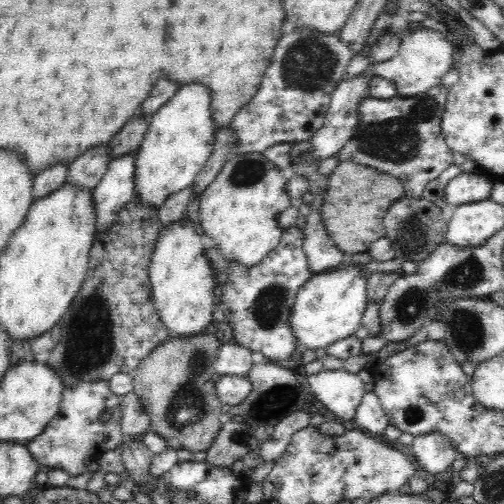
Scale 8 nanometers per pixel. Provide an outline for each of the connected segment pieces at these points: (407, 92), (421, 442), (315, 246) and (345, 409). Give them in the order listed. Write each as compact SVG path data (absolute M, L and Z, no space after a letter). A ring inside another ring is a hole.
M432 29L407 32L402 39L399 52L391 60L372 65L373 76L391 80L400 96L414 96L438 85L442 85L443 76L452 70L455 60L454 46L444 33Z
M434 431L415 436L411 442L412 454L418 468L435 475L444 472L458 455L450 437Z
M325 192L313 194L309 204L310 211L306 218L304 229L304 252L309 261L312 274L324 269L334 268L342 264L343 252L334 246L328 235L324 221L322 221L322 206L324 206Z
M344 369L321 370L307 376L307 383L316 398L342 422L350 422L363 394L362 381L356 375Z

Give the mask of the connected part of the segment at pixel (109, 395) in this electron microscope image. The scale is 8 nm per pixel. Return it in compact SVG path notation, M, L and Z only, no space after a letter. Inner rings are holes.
M81 380L65 387L56 416L44 427L44 430L29 440L28 450L39 464L51 469L62 469L68 475L82 474L90 460L97 461L102 452L114 450L125 441L122 433L121 396L108 387L109 380ZM106 408L112 411L111 421L104 425L100 416Z

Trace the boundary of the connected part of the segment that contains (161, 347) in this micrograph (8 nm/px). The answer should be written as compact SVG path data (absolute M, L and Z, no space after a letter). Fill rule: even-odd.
M204 331L186 336L166 337L160 344L156 345L139 363L137 368L132 372L134 390L133 392L140 398L140 403L144 407L144 411L148 411L150 414L150 427L151 430L162 435L162 437L168 439L168 447L178 450L179 448L188 448L192 452L198 452L198 450L207 450L212 444L214 438L218 434L222 423L218 419L218 409L220 406L220 400L217 397L215 391L215 383L212 381L212 374L215 374L214 360L218 349L220 348L221 342L214 333L206 334Z

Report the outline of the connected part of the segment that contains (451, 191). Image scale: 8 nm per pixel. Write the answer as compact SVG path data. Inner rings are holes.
M462 172L449 181L444 197L450 205L461 205L490 198L492 188L493 183L487 174Z

